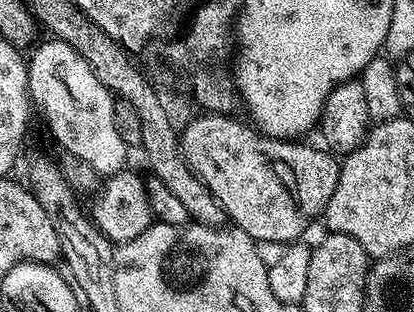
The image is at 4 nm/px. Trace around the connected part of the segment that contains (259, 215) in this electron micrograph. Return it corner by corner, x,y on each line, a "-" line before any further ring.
213,112
199,113
199,118
194,118
186,127
180,130
180,153
182,159
188,164
190,171
197,176
200,181
208,188
208,192
218,201
225,212
227,219
233,225
240,227
244,232
248,232
248,236
253,238
255,242
284,242
293,243
295,240
303,237
302,233
309,228
314,222
314,217
321,215
325,211
328,200
332,196
332,192
336,192
336,184
338,183
339,159
335,157
331,151
325,148
317,150
314,146
305,146
302,140
287,140
284,138
269,138
266,134
259,132
253,125
241,122
240,119
234,118
230,114
215,114

